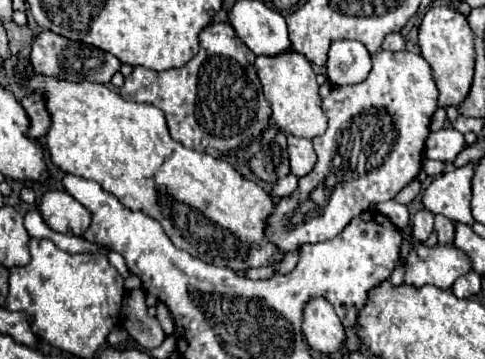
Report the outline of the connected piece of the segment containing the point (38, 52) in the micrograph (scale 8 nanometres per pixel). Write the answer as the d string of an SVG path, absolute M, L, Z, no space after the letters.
M44 29L40 35L36 35L36 39L32 43L30 61L32 61L32 67L44 75L56 75L56 77L62 77L68 81L84 81L86 79L86 81L104 83L104 85L108 85L112 75L120 69L120 61L114 55L110 55L102 49L90 47L86 43L70 41L62 35L48 31L48 29Z

